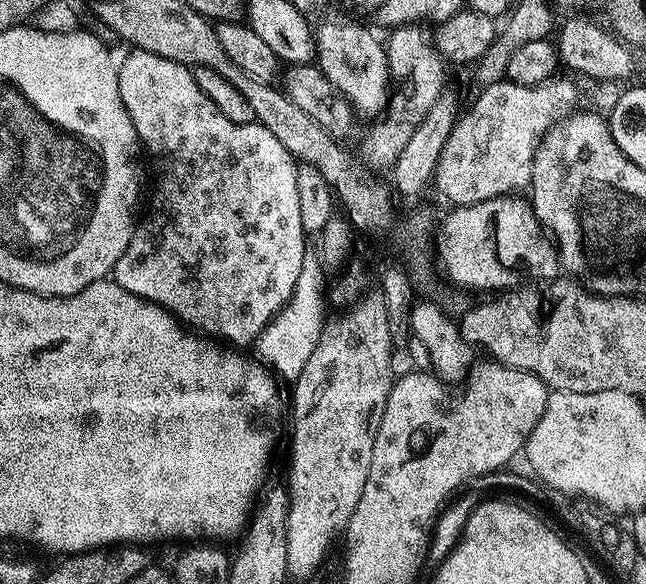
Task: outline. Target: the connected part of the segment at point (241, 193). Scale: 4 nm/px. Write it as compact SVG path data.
M132 48L129 56L118 64L118 94L122 94L122 106L130 114L130 122L134 122L134 130L138 134L143 151L152 155L152 164L156 167L156 189L152 192L152 205L148 213L143 213L137 223L134 234L130 238L130 246L116 263L114 279L122 290L130 290L138 298L148 300L159 308L171 313L181 325L189 329L197 328L200 332L209 332L220 340L229 340L232 344L255 345L264 332L264 328L271 324L273 317L285 308L291 295L294 294L295 283L306 264L304 258L304 239L306 233L302 226L302 213L298 202L298 161L296 157L266 130L266 126L255 122L250 124L235 124L202 94L198 82L194 82L192 69L186 64L170 62L170 58L162 58L158 54L150 54L141 48Z

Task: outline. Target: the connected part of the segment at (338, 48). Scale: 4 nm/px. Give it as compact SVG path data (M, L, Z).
M328 20L321 28L315 29L316 37L316 55L318 67L324 71L326 78L334 82L334 86L342 95L349 100L357 113L364 112L371 118L376 118L383 113L388 106L388 97L390 95L390 77L388 74L388 53L385 45L368 28L363 28L360 24L351 24L348 20Z

